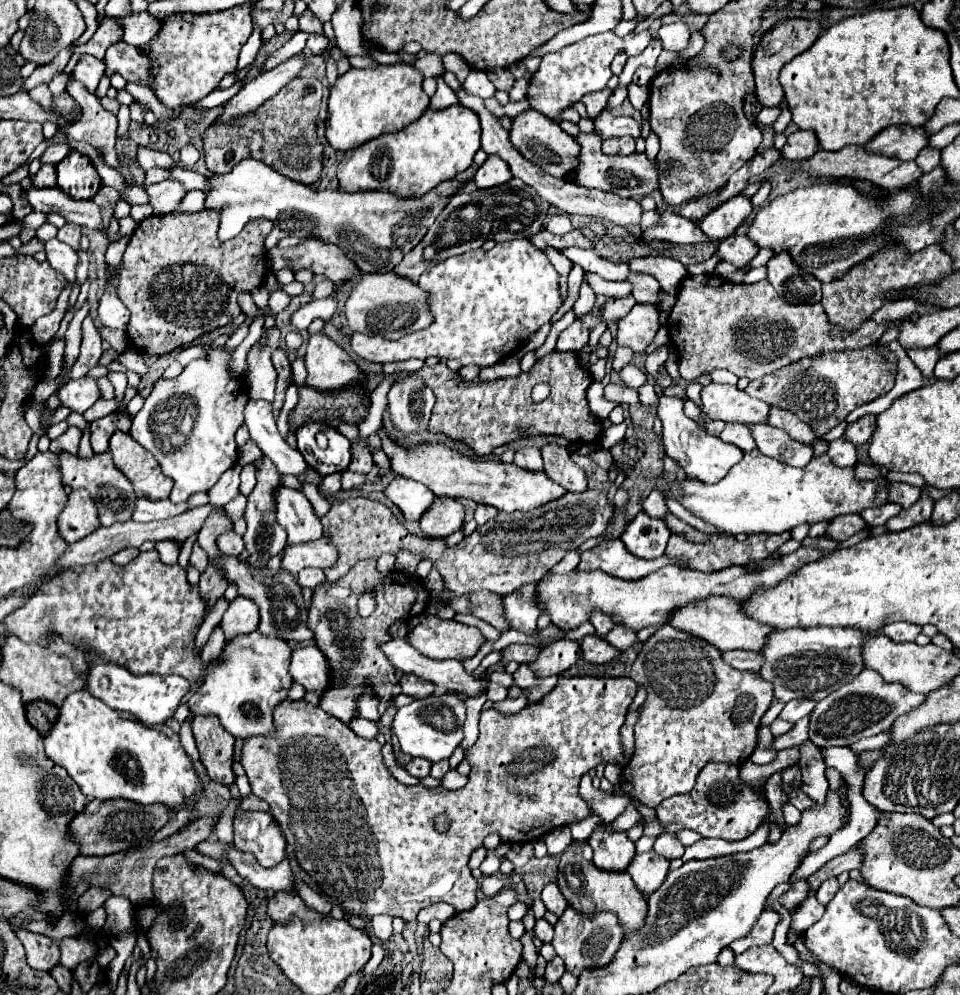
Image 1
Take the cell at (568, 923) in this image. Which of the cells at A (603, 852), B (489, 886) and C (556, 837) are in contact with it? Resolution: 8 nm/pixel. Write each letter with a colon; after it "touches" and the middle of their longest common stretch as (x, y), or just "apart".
A: apart
B: apart
C: apart

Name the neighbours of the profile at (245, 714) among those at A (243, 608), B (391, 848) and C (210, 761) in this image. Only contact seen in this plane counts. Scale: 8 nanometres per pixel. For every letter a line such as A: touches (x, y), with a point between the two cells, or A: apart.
A: touches (241, 634)
B: touches (272, 724)
C: touches (219, 721)

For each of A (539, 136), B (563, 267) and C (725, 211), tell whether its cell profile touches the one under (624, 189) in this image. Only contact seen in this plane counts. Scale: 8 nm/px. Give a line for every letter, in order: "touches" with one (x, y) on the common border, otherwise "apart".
A: touches (577, 156)
B: apart
C: apart

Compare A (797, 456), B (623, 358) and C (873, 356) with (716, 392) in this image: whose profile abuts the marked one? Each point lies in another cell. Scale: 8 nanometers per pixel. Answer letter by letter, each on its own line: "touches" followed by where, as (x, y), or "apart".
A: touches (757, 423)
B: apart
C: touches (757, 398)

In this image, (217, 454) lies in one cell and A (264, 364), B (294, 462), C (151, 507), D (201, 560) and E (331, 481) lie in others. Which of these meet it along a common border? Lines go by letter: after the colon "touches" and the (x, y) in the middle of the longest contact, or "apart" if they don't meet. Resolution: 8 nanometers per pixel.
A: touches (246, 389)
B: touches (244, 409)
C: touches (176, 502)
D: apart
E: apart

